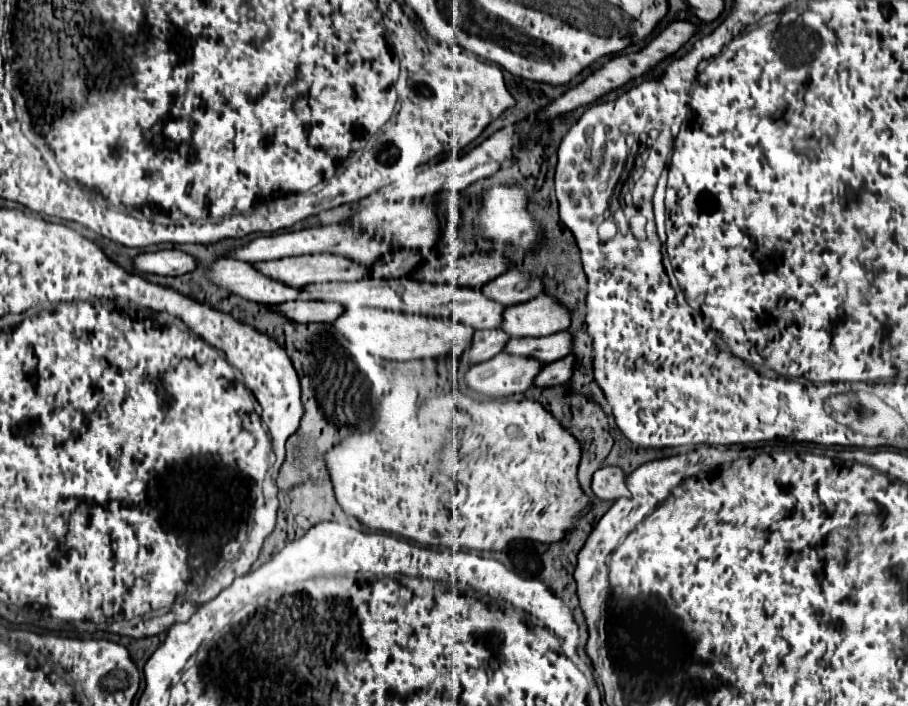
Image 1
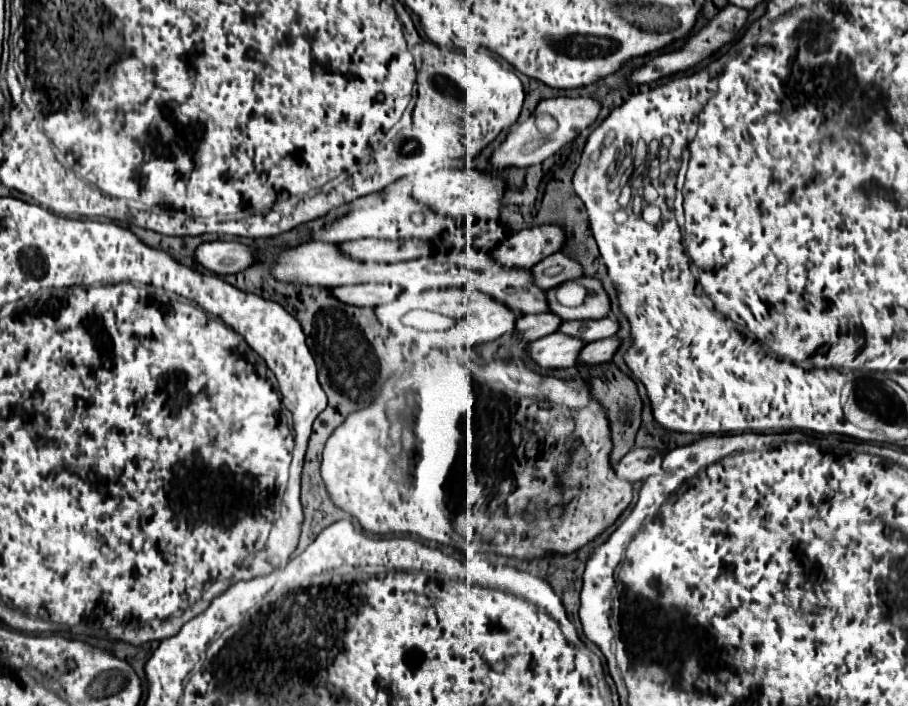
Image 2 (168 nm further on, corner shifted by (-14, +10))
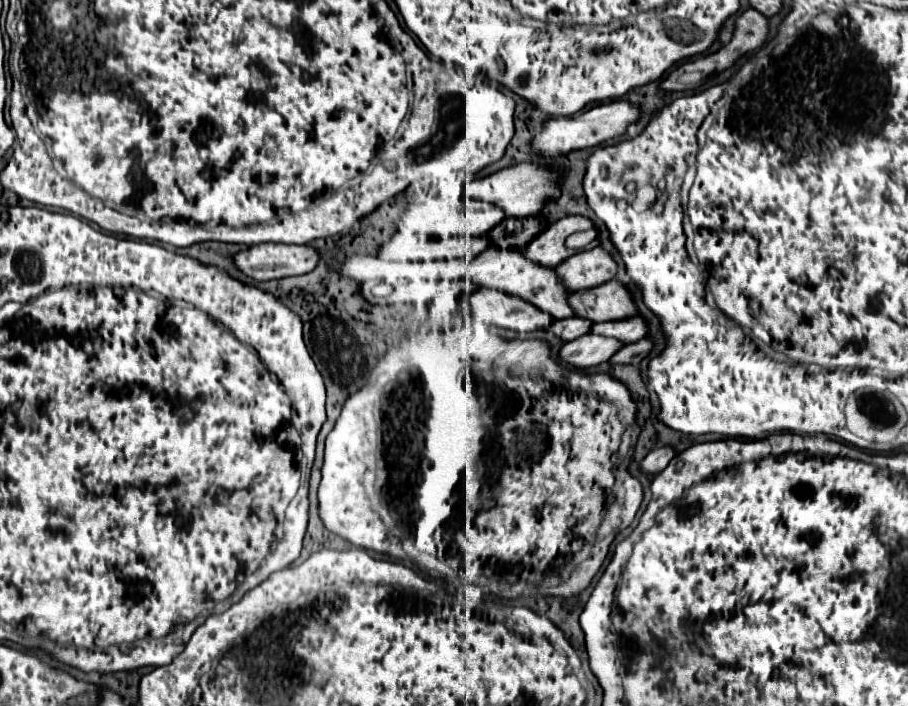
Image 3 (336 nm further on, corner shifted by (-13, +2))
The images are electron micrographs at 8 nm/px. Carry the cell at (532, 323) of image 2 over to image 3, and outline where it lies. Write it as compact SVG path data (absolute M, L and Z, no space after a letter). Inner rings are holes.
M567 317L567 319L557 319L553 321L547 331L551 331L555 337L559 337L561 341L573 341L585 333L589 333L589 325L591 321L585 321L581 317Z

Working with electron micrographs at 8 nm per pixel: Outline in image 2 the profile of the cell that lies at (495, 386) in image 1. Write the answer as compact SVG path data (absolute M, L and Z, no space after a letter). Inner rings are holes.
M564 333L546 335L528 345L530 357L544 369L572 367L578 363L578 353L586 343L576 337L566 337Z

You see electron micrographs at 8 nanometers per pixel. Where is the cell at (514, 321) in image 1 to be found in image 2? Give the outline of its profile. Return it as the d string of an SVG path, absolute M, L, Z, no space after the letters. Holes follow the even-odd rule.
M582 277L578 279L582 285L588 287L588 297L580 307L566 307L556 299L556 289L548 289L548 305L550 311L556 313L558 317L562 317L564 321L572 321L572 319L602 319L608 317L610 313L610 297L606 293L606 289L602 287L602 283L598 279L592 277Z

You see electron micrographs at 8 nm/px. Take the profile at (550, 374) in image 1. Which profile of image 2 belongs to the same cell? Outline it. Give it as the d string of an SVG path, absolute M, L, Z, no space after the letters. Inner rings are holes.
M618 337L592 341L592 343L588 343L582 349L580 363L606 363L606 361L610 361L614 357L618 347L620 347L620 339Z

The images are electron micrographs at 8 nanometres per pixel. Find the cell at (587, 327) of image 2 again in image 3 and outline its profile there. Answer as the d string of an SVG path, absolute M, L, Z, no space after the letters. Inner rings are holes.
M629 317L621 321L609 321L609 323L593 323L591 333L601 337L613 337L621 343L635 343L645 337L647 325L641 317Z

